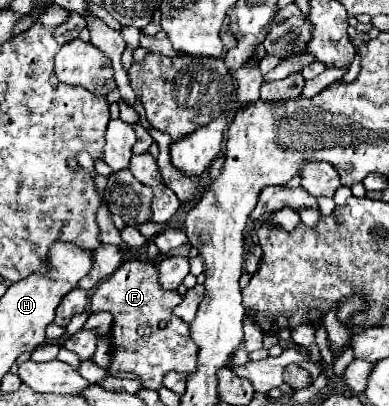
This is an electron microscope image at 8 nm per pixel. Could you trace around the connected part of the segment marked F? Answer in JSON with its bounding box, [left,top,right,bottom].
[90,260,198,388]

